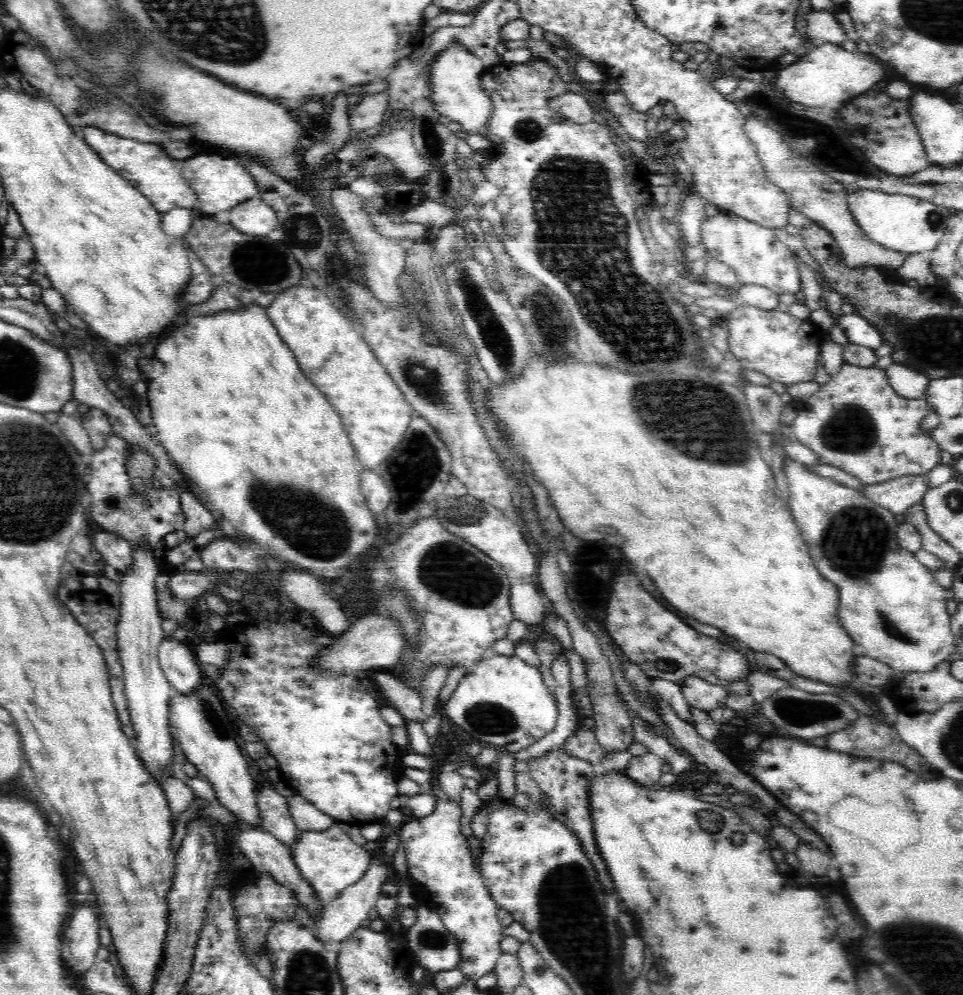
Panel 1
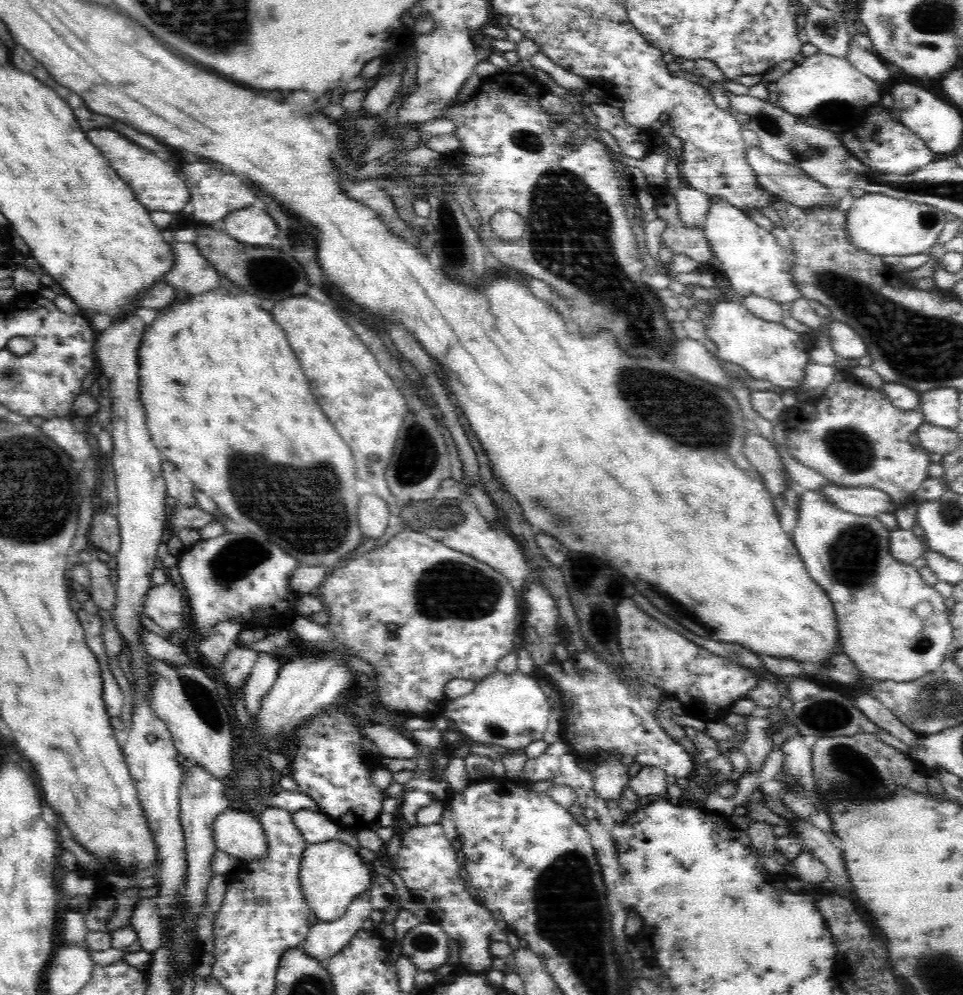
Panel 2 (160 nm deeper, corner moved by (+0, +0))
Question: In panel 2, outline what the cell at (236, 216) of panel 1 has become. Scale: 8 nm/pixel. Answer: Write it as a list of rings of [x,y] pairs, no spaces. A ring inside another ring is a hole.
[[[250,206],[228,214],[224,218],[224,232],[240,243],[264,246],[271,244],[271,240],[278,234],[278,226],[270,214]]]

